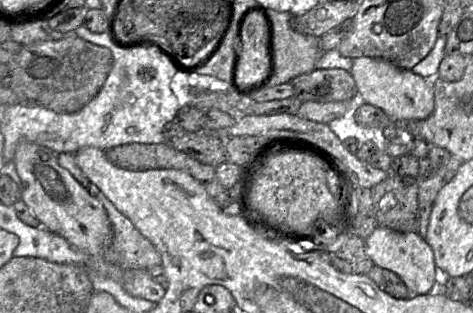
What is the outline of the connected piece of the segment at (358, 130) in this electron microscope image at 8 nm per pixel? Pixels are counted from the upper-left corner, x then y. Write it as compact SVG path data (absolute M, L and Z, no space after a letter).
M359 94L348 101L348 109L345 114L328 123L330 129L343 142L348 138L355 138L360 142L360 147L367 141L379 144L379 149L385 150L386 141L383 136L382 127L367 127L360 125L355 120L355 112L364 104Z

